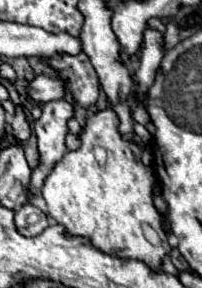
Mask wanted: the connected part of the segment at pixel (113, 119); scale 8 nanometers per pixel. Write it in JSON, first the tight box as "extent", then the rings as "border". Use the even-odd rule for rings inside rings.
{"extent":[41,106,171,270],"border":[[[111,106],[87,116],[79,140],[81,146],[69,150],[45,178],[41,196],[49,206],[49,214],[63,224],[69,234],[91,238],[95,248],[121,258],[143,260],[157,270],[171,246],[167,244],[161,216],[153,204],[153,184],[157,178],[153,170],[141,162],[141,146],[127,142],[121,136],[119,116]],[[95,146],[105,148],[107,156],[103,162],[95,158]],[[145,226],[151,226],[157,232],[159,246],[153,246],[147,240]]]}

